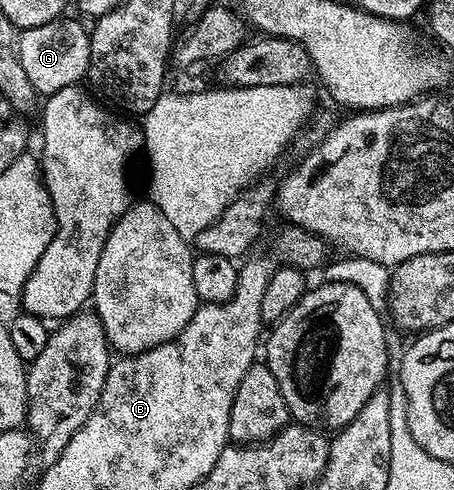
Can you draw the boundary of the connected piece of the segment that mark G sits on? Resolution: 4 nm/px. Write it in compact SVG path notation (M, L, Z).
M59 18L48 25L34 26L19 33L16 41L16 53L20 56L22 70L30 78L37 93L51 94L79 85L88 75L90 64L90 35L87 27L83 28L76 20Z

